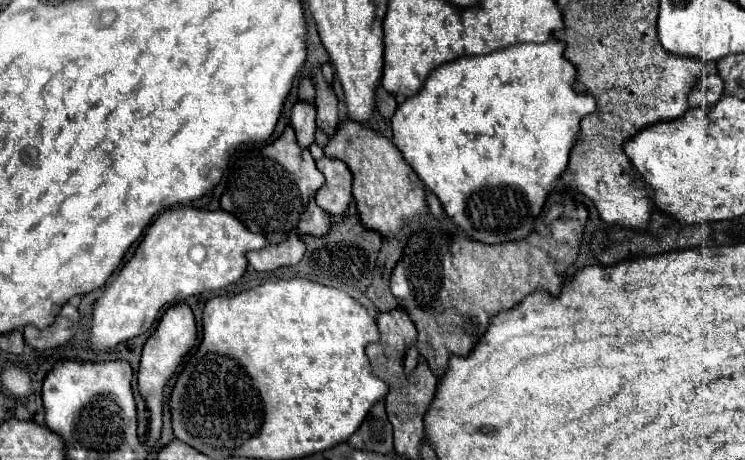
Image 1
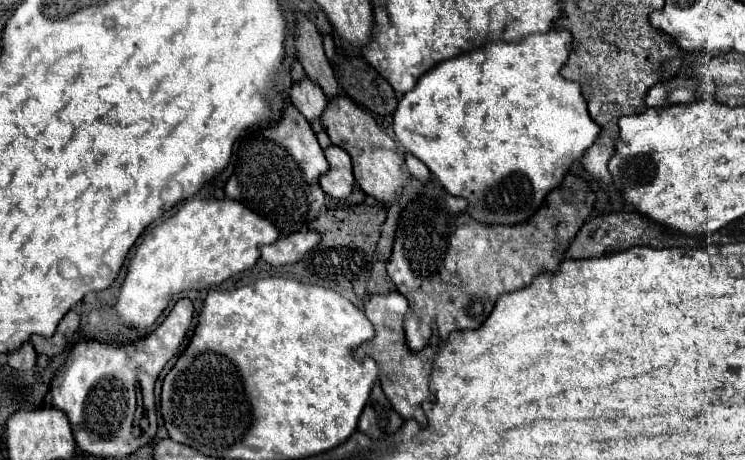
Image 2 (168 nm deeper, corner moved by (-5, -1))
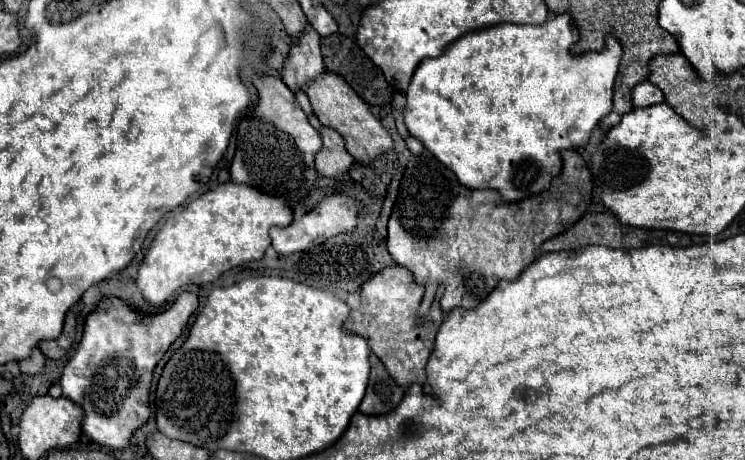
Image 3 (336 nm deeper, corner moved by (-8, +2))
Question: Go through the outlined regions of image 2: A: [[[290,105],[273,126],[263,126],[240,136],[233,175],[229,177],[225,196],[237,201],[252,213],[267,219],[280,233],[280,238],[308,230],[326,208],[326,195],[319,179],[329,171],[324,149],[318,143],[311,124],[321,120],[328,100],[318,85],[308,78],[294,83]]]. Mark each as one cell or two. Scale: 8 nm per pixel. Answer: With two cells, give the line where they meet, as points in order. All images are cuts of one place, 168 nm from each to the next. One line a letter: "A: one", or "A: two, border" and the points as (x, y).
A: two, border (290, 104), (300, 113), (310, 124)

